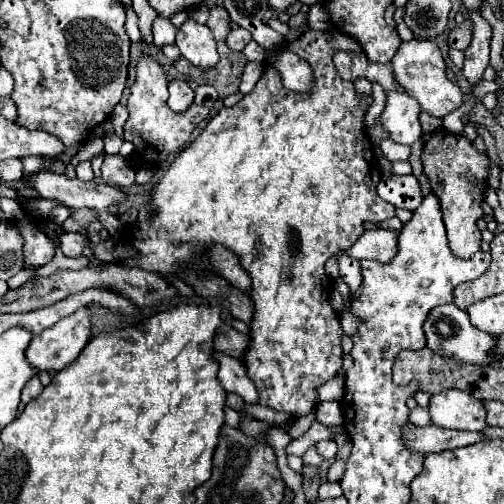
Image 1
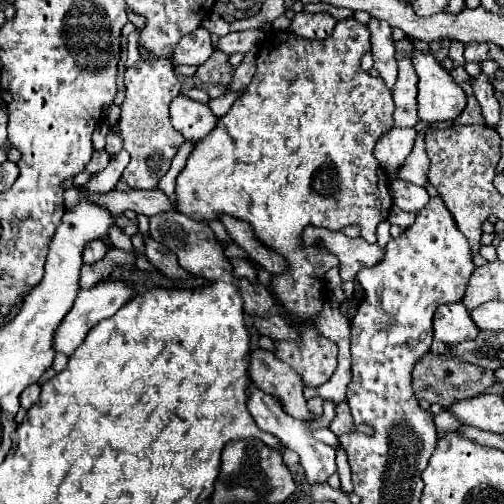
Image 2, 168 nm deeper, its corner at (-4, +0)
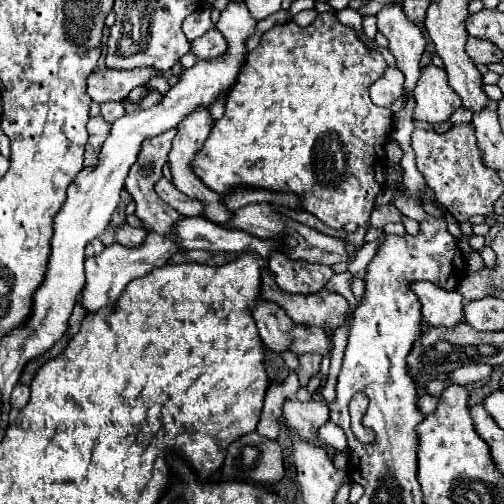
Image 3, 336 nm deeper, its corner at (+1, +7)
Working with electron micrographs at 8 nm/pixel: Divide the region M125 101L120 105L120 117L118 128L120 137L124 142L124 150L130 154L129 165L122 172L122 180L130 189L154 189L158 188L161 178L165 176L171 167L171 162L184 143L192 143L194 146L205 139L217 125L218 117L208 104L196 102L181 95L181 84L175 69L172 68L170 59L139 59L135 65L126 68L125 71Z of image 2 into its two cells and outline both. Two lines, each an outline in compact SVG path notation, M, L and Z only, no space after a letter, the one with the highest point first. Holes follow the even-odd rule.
M139 59L125 71L125 101L120 105L118 128L124 150L130 154L129 165L122 172L122 180L130 189L158 188L161 178L171 167L180 146L186 143L178 135L170 119L172 100L181 93L181 84L170 59Z
M181 93L171 102L170 119L178 135L194 146L210 135L218 122L208 104L191 100Z

